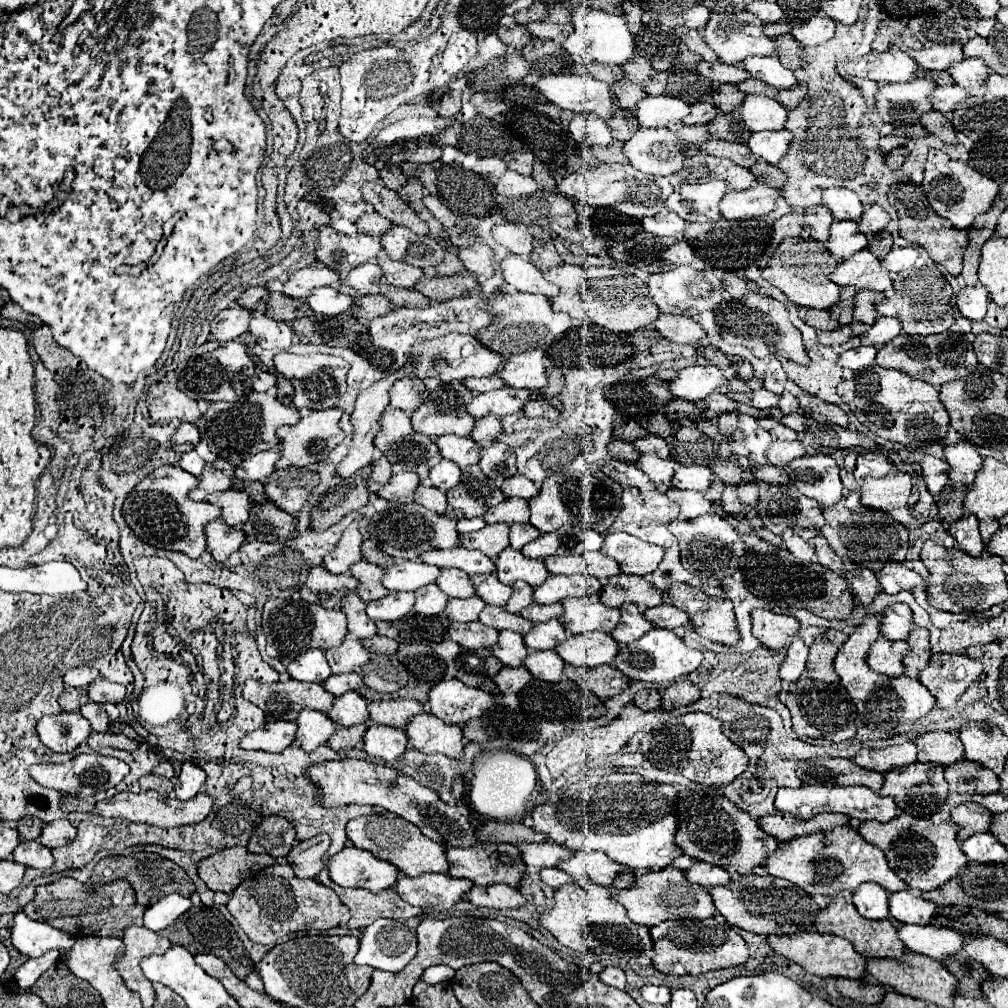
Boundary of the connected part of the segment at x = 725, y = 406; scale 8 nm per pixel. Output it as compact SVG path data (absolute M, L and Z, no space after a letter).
M714 392L707 398L707 408L703 411L706 418L714 419L723 413L735 410L735 402L726 395Z

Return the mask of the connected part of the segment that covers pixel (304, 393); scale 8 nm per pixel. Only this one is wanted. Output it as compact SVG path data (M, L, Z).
M280 352L274 356L276 372L292 380L296 394L292 398L292 404L296 408L312 408L312 410L326 410L336 406L338 398L346 392L346 376L350 370L350 364L338 356L328 354L312 354L312 356L298 356L290 352Z

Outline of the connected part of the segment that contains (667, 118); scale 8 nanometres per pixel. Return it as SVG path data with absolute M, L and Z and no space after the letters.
M646 96L636 104L632 114L644 128L670 128L690 114L690 104L672 96Z

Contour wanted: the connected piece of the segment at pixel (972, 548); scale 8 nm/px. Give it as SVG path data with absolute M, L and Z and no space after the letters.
M966 512L950 530L950 536L956 540L956 546L970 556L980 558L984 552L984 542L978 534L978 518L970 512Z

